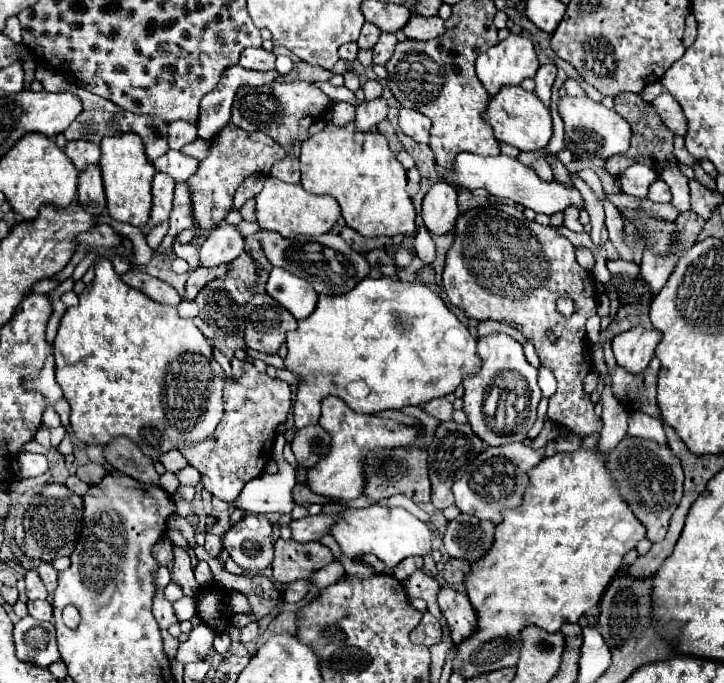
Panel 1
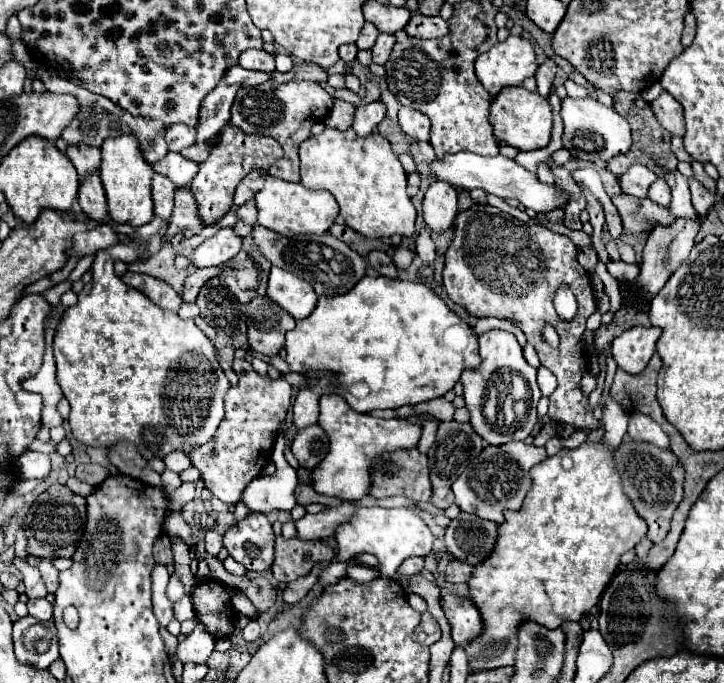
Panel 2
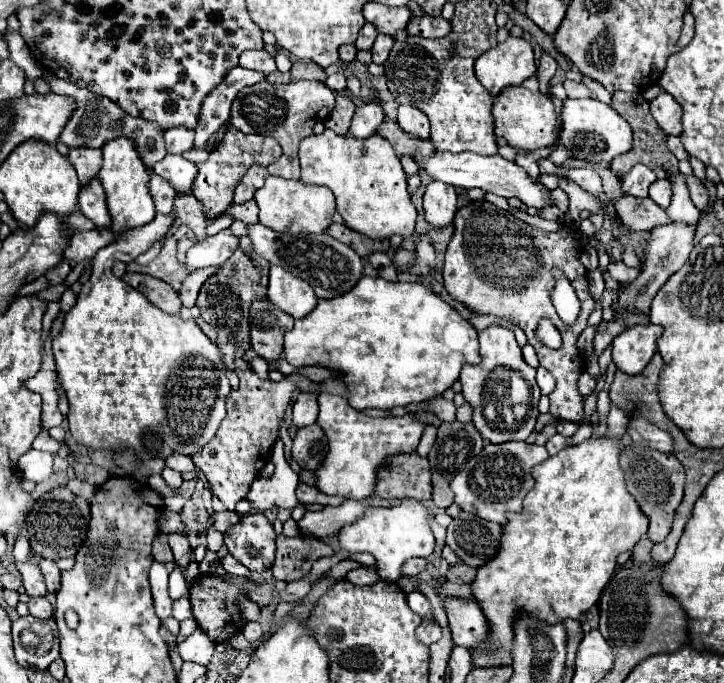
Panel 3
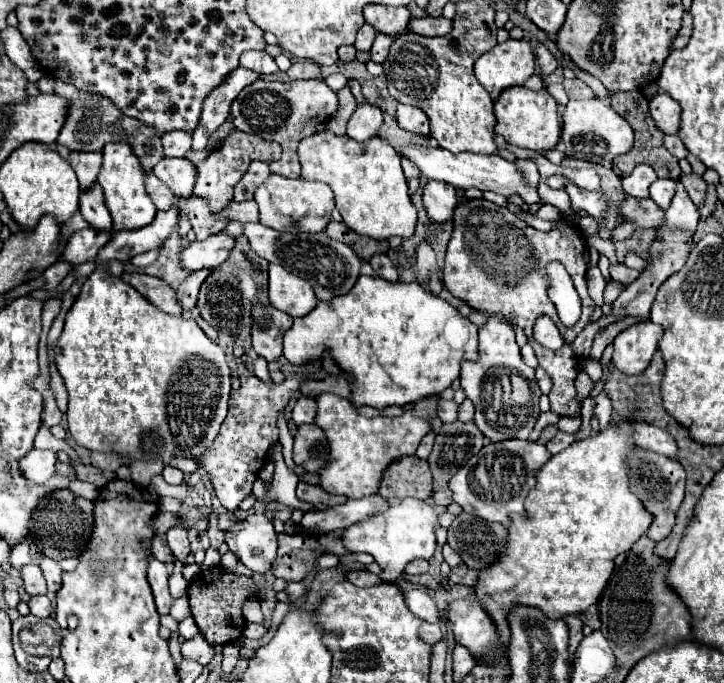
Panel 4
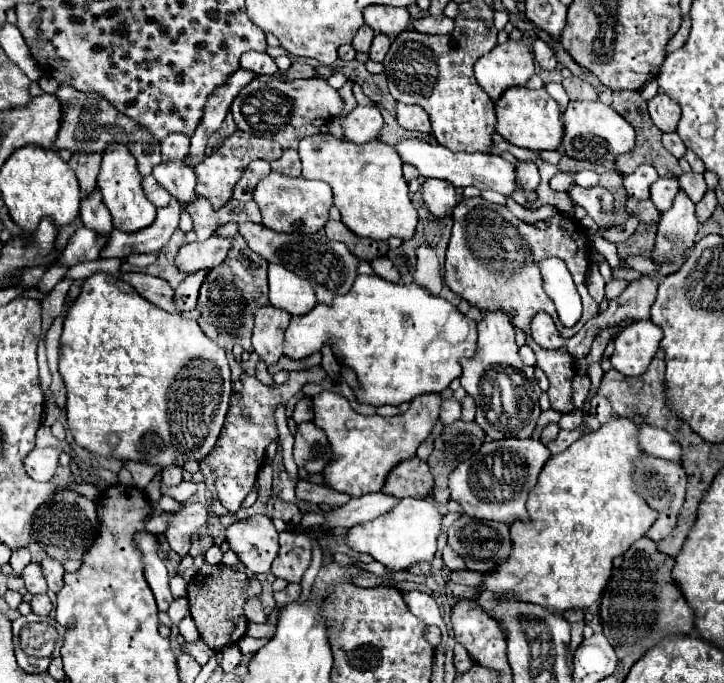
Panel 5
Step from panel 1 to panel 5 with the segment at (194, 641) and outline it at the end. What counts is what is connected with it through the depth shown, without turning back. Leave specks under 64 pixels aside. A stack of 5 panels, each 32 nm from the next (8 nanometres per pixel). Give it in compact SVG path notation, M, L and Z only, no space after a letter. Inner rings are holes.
M198 638L196 642L186 642L182 648L184 648L186 654L190 654L190 656L192 656L196 662L200 662L202 666L204 666L206 662L208 662L208 658L214 654L214 650L212 650L202 638Z

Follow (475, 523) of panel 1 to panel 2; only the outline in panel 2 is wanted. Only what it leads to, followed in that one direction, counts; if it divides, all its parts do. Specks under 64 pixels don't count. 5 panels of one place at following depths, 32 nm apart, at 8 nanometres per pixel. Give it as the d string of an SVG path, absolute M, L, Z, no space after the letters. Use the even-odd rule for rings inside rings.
M460 512L460 516L454 518L446 528L446 550L454 558L470 566L476 566L492 552L496 544L496 528L498 524L494 522L480 520L474 514Z

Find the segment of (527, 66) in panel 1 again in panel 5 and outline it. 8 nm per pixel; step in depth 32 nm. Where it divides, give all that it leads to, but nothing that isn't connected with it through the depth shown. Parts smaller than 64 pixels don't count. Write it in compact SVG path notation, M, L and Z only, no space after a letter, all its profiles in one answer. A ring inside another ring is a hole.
M508 40L506 44L498 44L488 54L478 58L478 62L474 64L474 74L476 74L478 84L496 102L504 90L508 90L512 86L524 86L528 82L528 78L534 74L534 54L532 54L532 48L524 40L520 40L520 42Z

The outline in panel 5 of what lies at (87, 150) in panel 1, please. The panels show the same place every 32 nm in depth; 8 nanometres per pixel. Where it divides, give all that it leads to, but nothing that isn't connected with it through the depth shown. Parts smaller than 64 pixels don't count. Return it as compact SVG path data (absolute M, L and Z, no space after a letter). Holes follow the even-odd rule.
M72 154L70 162L68 162L70 168L78 176L80 190L84 196L94 192L94 188L96 188L96 176L100 170L100 160L102 160L102 154Z

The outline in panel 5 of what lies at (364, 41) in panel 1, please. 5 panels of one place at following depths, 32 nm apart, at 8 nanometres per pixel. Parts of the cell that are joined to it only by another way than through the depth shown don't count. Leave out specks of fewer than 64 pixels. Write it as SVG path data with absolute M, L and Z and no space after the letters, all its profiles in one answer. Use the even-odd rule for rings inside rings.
M362 26L362 28L356 32L356 36L354 36L354 42L352 42L354 50L356 50L356 52L368 52L368 50L370 50L370 44L372 44L372 38L374 38L372 28L370 28L370 26Z

